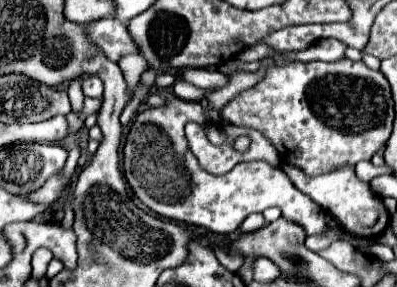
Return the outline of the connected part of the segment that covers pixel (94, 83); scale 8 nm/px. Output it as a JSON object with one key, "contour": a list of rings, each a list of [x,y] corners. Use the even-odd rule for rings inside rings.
{"contour":[[[85,76],[85,96],[93,96],[93,98],[101,98],[103,94],[103,84],[97,76]]]}

